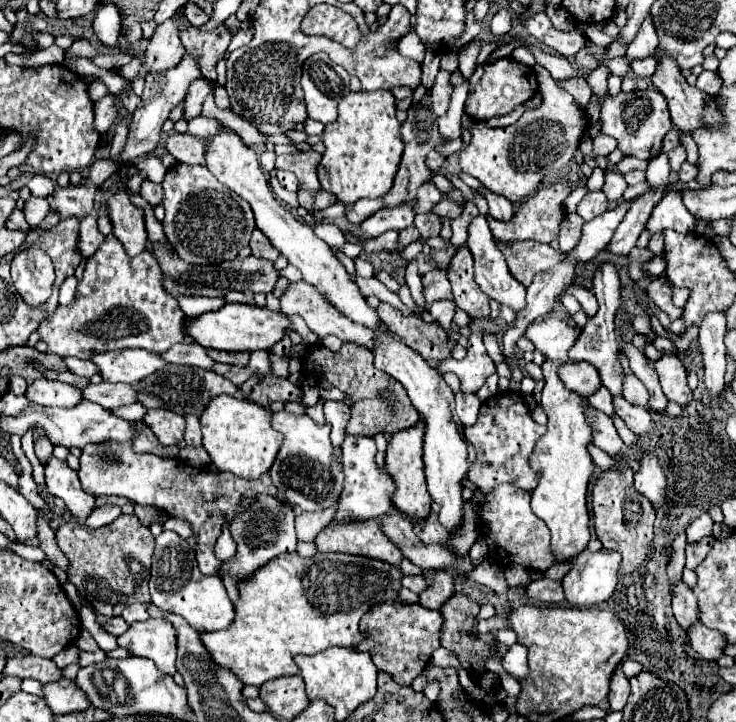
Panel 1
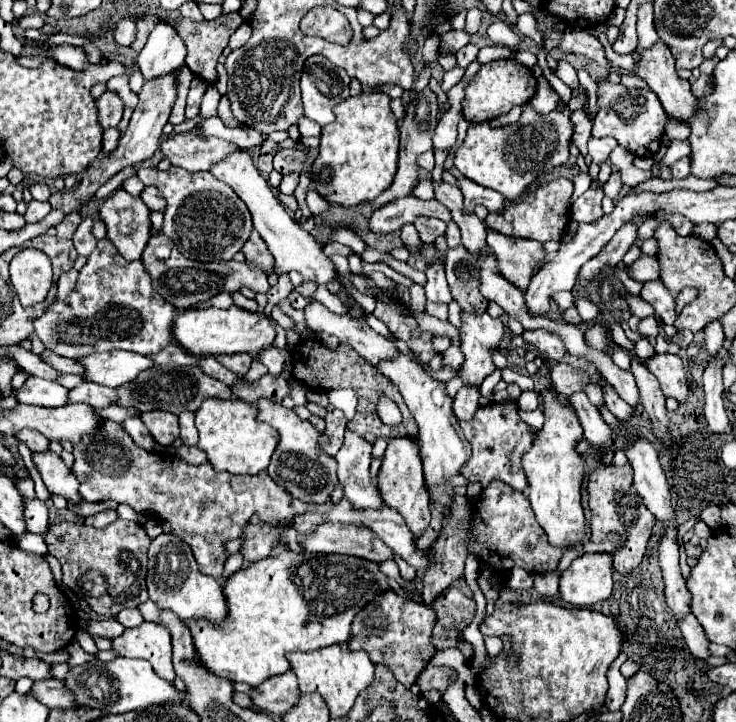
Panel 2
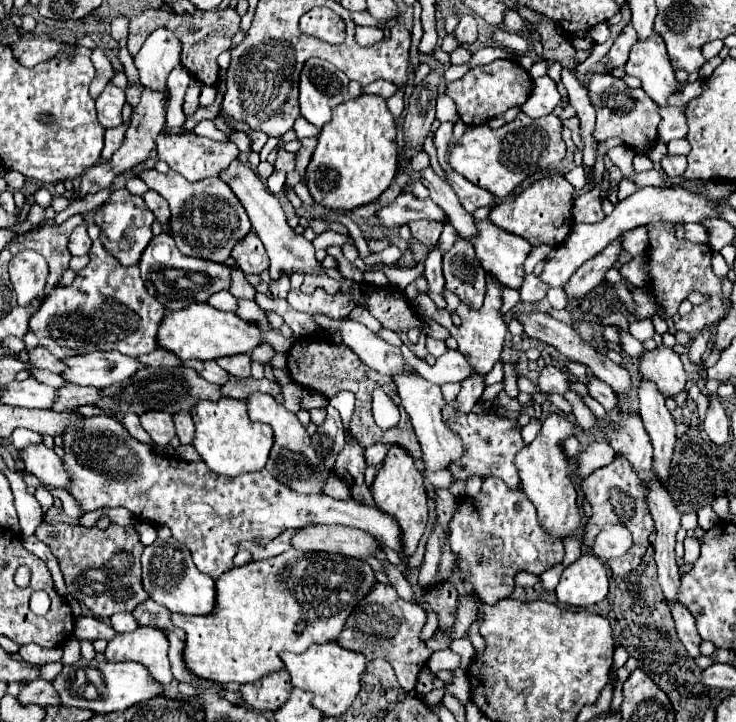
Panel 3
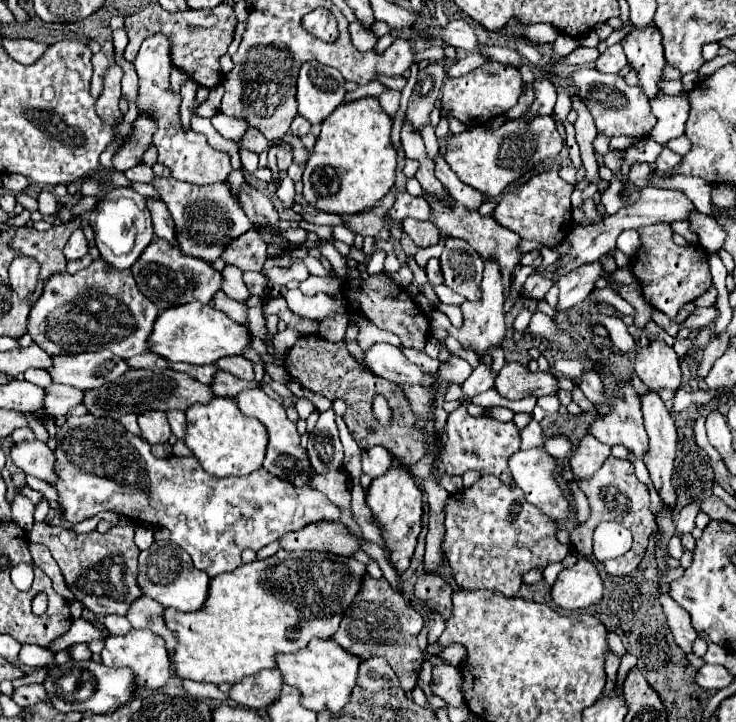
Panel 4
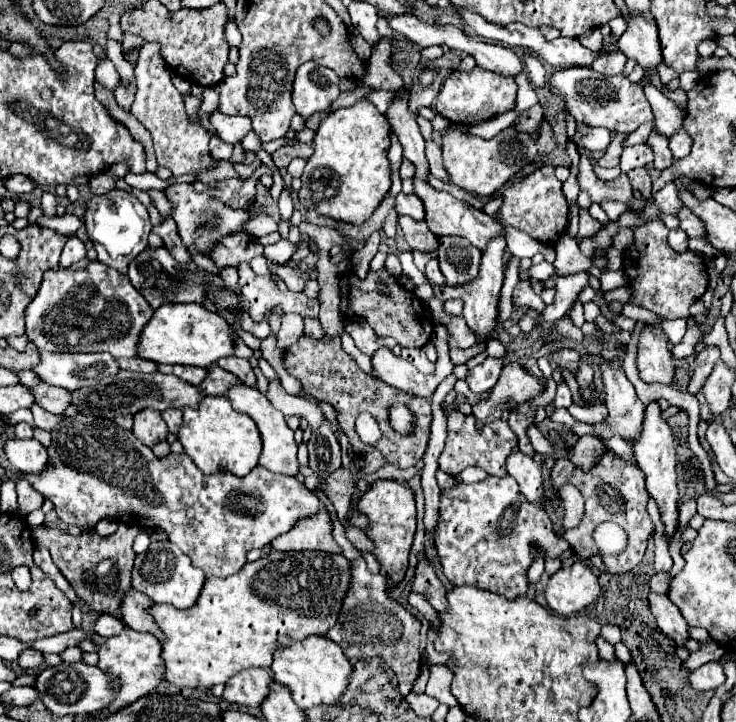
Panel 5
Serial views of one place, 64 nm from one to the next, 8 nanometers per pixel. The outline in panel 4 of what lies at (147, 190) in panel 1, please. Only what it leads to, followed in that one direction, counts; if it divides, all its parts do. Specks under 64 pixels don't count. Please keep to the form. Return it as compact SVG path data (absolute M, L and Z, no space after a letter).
M150 198L148 208L152 212L152 224L154 224L154 234L162 240L168 240L170 244L174 244L174 248L178 248L176 242L176 230L174 230L174 220L170 218L170 212L166 210L166 204L162 200L154 200Z

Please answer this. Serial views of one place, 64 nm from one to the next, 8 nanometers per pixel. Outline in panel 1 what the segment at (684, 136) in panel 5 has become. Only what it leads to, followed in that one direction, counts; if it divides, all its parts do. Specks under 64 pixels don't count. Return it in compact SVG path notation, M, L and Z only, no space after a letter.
M680 144L680 146L676 146L674 150L670 150L668 153L669 161L671 168L678 172L680 170L680 166L686 161L687 159L687 152L684 150L684 146Z

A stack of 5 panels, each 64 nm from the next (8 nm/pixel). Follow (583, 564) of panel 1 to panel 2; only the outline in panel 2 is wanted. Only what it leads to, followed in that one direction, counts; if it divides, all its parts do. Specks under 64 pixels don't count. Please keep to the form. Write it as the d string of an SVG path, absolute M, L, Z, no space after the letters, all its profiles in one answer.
M582 554L560 576L560 598L566 604L584 608L606 600L612 584L612 556Z

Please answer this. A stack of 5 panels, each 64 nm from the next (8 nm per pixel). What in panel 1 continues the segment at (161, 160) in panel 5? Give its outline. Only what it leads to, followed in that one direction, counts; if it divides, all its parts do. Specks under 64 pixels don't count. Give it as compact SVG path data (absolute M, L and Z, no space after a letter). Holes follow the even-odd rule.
M178 10L174 18L162 22L152 34L144 52L144 66L148 72L162 72L162 70L174 68L184 58L186 50L178 36L182 28L182 20L184 20L184 14L182 10ZM174 133L166 140L166 150L180 164L206 164L206 142L190 133Z

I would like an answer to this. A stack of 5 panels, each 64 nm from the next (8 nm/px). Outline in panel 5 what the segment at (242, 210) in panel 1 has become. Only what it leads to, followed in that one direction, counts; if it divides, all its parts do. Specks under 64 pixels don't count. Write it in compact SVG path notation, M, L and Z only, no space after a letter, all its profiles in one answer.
M176 184L168 190L164 190L164 194L174 204L172 218L178 224L178 234L180 234L184 246L194 244L198 252L212 250L216 240L220 240L222 236L234 234L236 230L240 230L242 224L246 224L250 220L250 214L246 210L232 210L232 208L224 206L222 202L210 198L210 194L198 194L192 184Z

